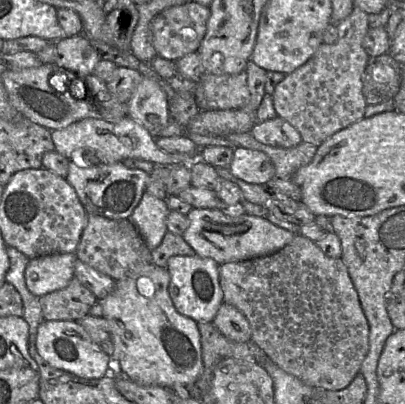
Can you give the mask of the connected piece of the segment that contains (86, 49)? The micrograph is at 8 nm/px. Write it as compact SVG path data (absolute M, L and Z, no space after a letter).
M84 34L56 41L54 58L59 67L74 72L78 78L91 75L101 60Z

